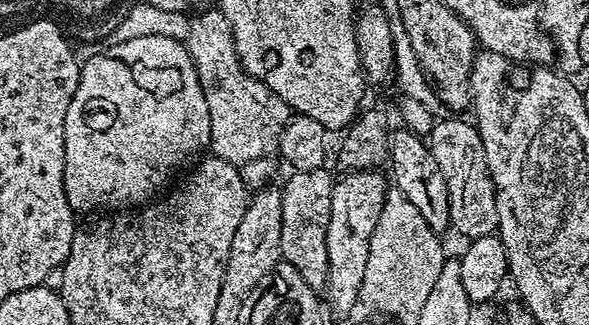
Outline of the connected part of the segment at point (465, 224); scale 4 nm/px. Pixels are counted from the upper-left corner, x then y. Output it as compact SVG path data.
M459 115L447 116L434 122L429 144L433 159L437 159L437 167L441 167L441 175L445 175L445 187L449 189L451 229L467 237L466 239L489 236L498 230L499 216L497 215L497 191L489 175L481 135L470 120L462 121L459 118L462 116Z

